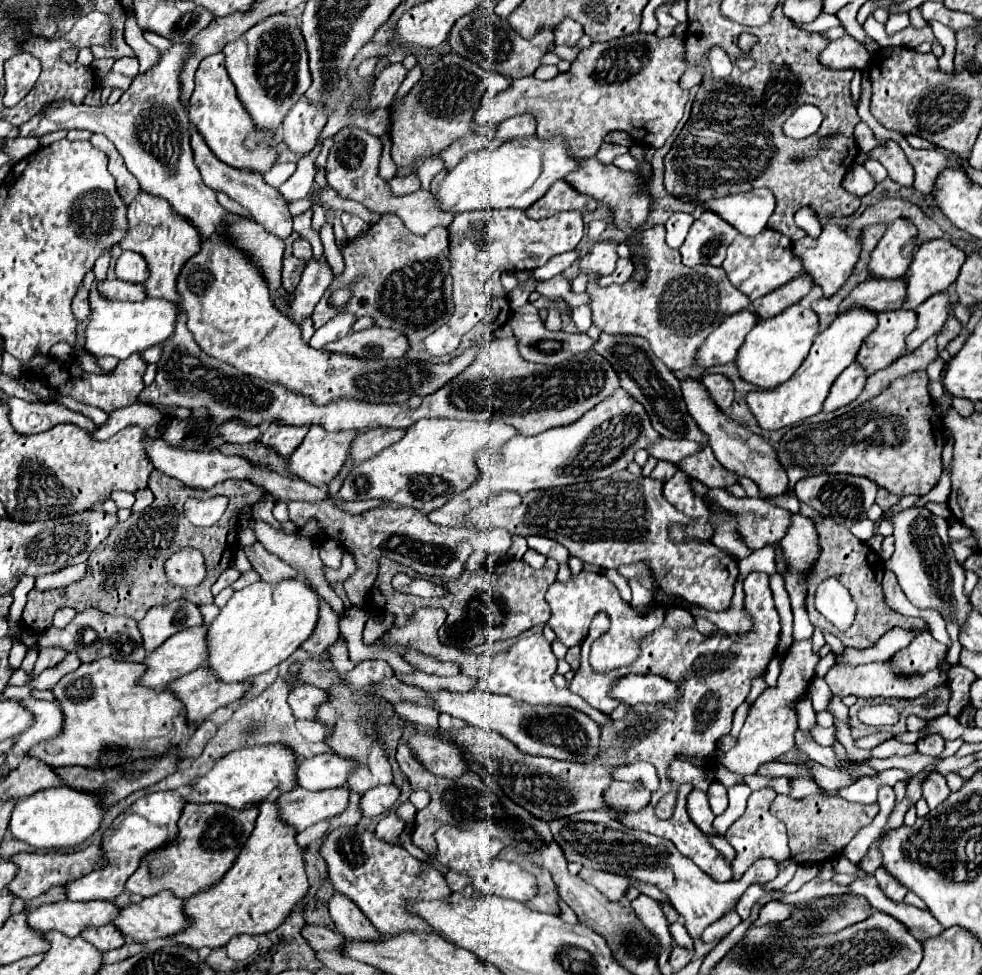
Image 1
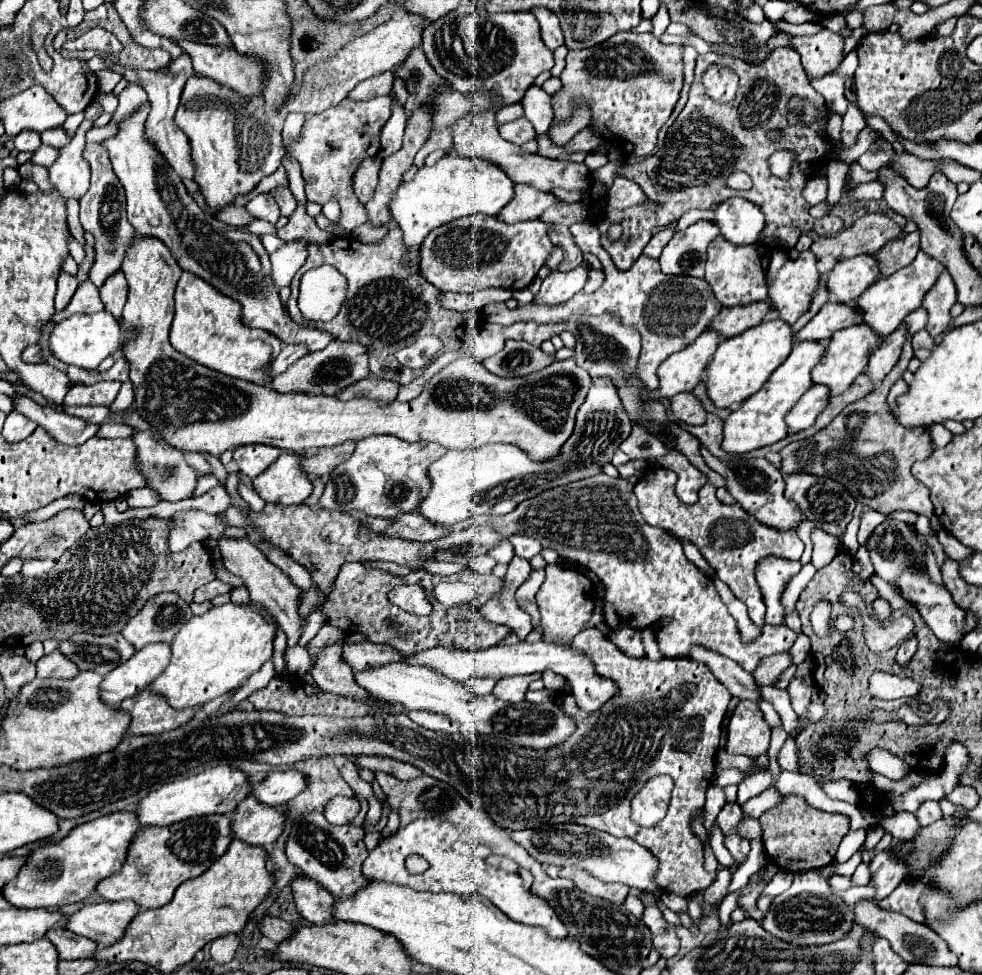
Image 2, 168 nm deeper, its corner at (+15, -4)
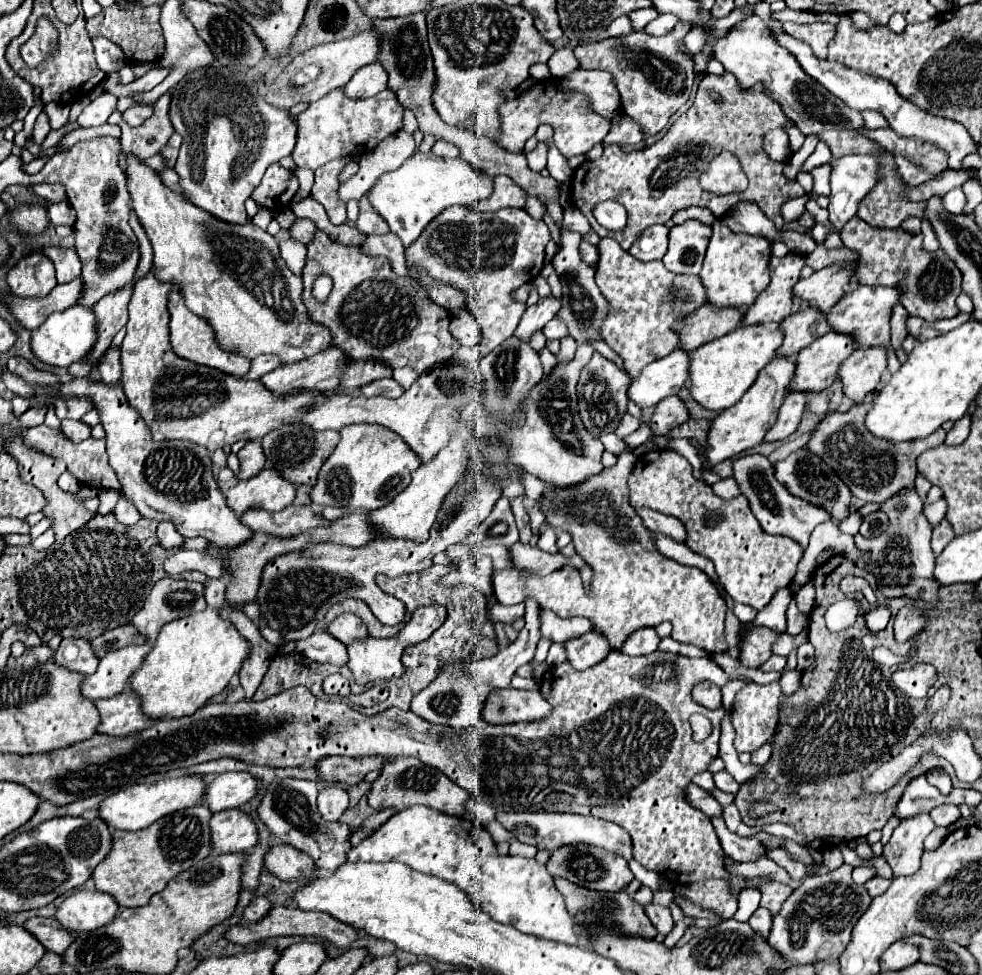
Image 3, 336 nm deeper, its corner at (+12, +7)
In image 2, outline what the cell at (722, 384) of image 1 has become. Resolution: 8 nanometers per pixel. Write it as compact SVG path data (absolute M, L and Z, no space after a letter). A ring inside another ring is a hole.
M692 392L676 394L670 402L670 410L672 410L672 414L678 422L686 422L686 424L692 424L692 426L704 424L706 416L708 416L702 402Z

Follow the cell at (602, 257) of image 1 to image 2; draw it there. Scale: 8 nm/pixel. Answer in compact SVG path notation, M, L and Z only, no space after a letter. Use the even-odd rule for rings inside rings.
M584 264L576 266L570 272L552 272L544 278L538 296L534 298L536 304L560 304L570 300L576 292L584 288L588 280L588 268Z

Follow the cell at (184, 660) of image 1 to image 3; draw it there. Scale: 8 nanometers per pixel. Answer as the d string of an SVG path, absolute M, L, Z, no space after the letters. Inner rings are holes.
M145 643L145 645L127 645L123 649L107 653L99 661L97 671L81 681L83 697L97 701L119 695L123 689L127 689L127 677L139 667L139 661L147 657L147 649L151 647Z

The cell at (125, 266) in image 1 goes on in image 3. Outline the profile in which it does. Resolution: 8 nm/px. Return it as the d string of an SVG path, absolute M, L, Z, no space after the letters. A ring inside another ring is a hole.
M129 283L123 289L119 289L119 293L107 295L107 297L103 297L103 301L99 301L95 307L91 307L91 311L95 313L95 319L97 319L99 333L95 339L95 345L83 357L83 361L75 361L69 365L71 377L87 377L93 371L93 365L107 353L115 333L121 327L125 327L125 323L127 323L127 305L131 299L131 291L133 291L133 285Z

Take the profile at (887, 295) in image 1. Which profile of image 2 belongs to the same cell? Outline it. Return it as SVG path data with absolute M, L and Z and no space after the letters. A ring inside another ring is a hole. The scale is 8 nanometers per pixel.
M826 302L822 310L796 334L800 340L828 340L836 330L862 322L862 312L840 302Z

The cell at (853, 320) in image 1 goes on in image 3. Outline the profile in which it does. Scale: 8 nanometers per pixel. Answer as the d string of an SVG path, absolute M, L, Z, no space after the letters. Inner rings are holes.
M775 359L759 377L755 379L755 385L743 395L739 403L735 403L731 409L725 409L719 413L707 431L707 443L705 443L705 469L715 467L717 463L731 459L733 455L739 455L741 451L747 451L763 441L763 433L771 427L771 421L775 421L775 413L779 413L779 405L783 403L787 395L787 385L791 383L795 365L789 359Z

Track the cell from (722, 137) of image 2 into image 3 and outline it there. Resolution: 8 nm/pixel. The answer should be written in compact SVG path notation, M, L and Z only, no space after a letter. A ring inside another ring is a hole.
M725 73L723 77L703 75L691 109L681 115L657 143L631 153L623 153L619 145L603 145L601 159L579 165L571 181L573 203L589 219L595 231L597 223L593 221L593 207L607 199L623 203L623 207L627 209L627 227L623 231L607 233L623 249L629 249L631 241L635 241L635 237L639 237L639 233L649 225L667 223L679 209L687 209L691 205L707 207L717 219L721 219L733 205L749 201L759 205L765 217L771 217L775 229L781 231L785 223L779 209L785 201L801 197L803 187L797 185L797 181L787 181L783 177L785 163L771 161L761 149L761 143L765 131L783 127L785 123L791 121L783 117L779 105L773 105L773 101L763 95L761 85L751 91L741 91L731 73ZM707 89L715 89L717 93L721 93L723 103L713 103L707 95ZM721 151L729 151L739 159L741 169L749 179L749 187L743 193L713 195L701 189L699 175L703 173L703 167L707 167L709 161Z

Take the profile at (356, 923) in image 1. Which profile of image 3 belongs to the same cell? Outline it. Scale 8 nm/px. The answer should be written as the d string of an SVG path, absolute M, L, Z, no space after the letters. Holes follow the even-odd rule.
M273 845L265 853L265 867L283 881L293 881L295 877L315 877L317 869L309 855L291 845Z

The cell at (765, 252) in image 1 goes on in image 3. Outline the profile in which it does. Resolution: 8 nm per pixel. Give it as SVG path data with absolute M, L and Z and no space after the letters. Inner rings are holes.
M717 219L713 223L713 237L707 247L703 269L699 273L701 283L707 291L707 303L715 309L749 307L769 285L769 259L771 241L767 237L731 233L725 221Z

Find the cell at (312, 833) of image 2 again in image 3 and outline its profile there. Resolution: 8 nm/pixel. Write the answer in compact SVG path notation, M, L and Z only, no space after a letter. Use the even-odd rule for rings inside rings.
M279 779L273 781L267 789L265 795L261 797L257 805L257 815L259 819L267 825L267 829L273 833L275 839L281 843L293 845L295 849L307 853L319 869L337 869L343 865L347 859L347 851L351 849L349 845L349 827L343 823L329 823L315 813L315 801L317 801L317 783L315 781L305 781L305 779Z

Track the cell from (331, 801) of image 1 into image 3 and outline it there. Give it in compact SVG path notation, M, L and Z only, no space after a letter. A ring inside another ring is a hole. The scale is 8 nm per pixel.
M237 809L215 813L209 821L211 847L217 855L251 851L257 843L257 827L251 817L243 817Z

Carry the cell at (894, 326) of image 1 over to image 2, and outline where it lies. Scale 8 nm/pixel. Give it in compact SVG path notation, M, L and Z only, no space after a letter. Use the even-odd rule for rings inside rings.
M854 324L850 328L836 332L836 336L832 336L828 342L824 360L812 370L814 384L826 384L830 388L832 396L842 394L856 380L856 376L860 376L866 370L870 354L872 354L872 350L878 348L878 344L882 344L882 336L868 324Z

